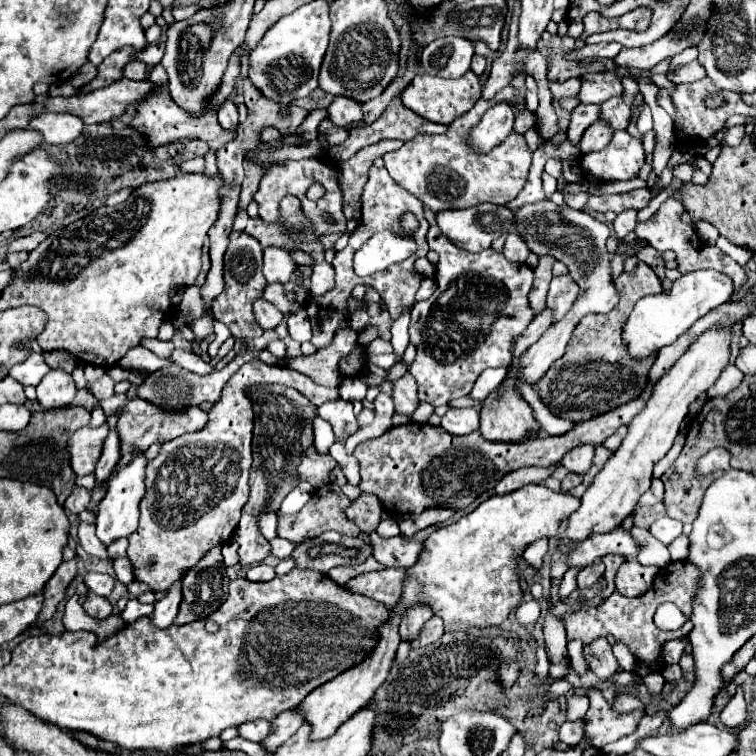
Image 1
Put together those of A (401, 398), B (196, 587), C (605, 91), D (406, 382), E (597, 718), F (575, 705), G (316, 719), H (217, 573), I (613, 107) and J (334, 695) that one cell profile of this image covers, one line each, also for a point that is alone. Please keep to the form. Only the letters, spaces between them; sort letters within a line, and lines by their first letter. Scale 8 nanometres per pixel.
A D
B H
C
E
F
G J
I

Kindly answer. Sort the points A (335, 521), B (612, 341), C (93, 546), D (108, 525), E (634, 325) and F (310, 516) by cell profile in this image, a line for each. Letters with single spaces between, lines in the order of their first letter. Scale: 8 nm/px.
A F
B
C
D
E

